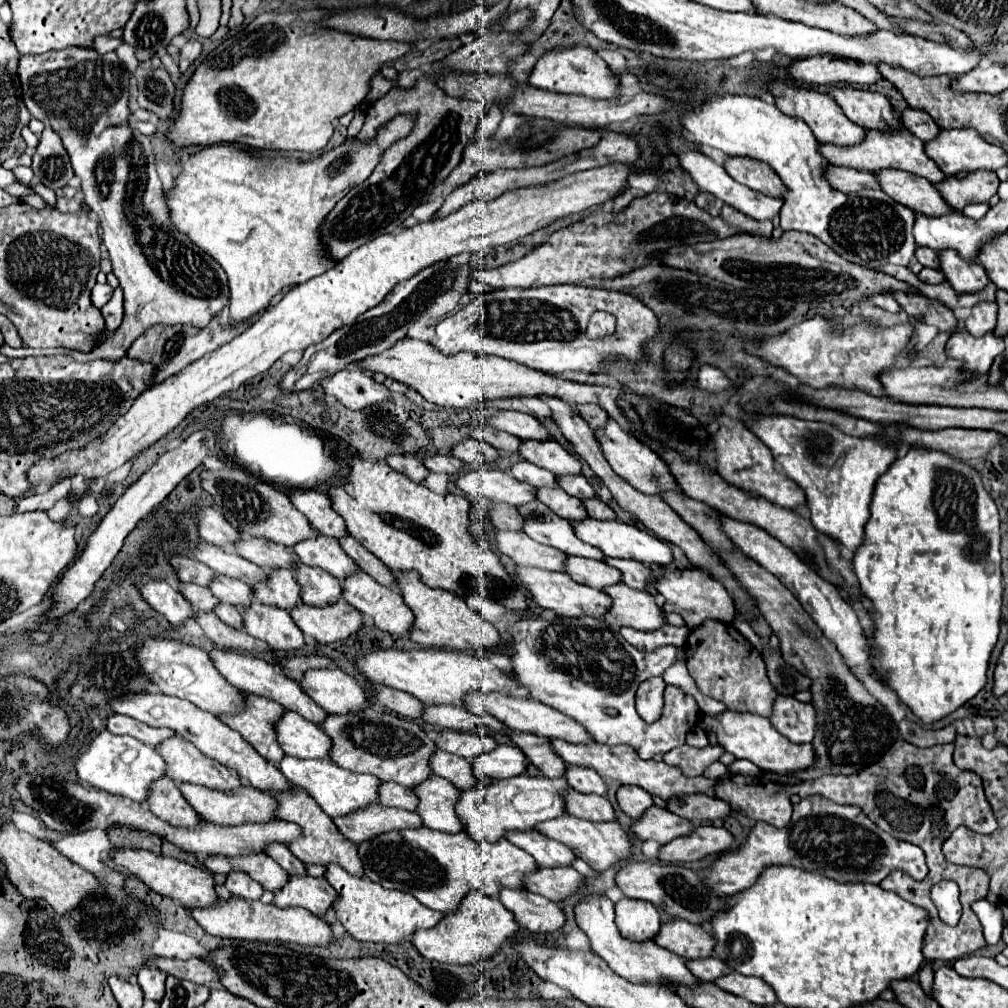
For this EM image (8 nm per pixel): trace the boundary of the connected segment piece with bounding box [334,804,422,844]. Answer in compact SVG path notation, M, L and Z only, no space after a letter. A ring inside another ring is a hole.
M374 804L372 808L362 808L362 812L350 812L350 816L334 820L334 824L350 842L356 844L390 830L422 826L420 818L414 812L400 808L386 808L382 804Z

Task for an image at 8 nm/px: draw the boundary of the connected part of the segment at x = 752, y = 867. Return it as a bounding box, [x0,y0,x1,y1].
[704,796,928,898]

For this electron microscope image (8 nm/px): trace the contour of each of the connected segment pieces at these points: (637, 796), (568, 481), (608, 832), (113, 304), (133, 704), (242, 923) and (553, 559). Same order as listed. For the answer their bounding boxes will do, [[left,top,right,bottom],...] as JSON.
[[616,786,652,820],[556,474,596,500],[536,812,632,872],[98,288,124,340],[110,692,290,792],[190,898,332,946],[494,530,564,570]]

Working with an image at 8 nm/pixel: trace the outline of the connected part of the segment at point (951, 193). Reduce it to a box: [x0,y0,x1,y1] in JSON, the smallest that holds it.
[936,170,998,210]

